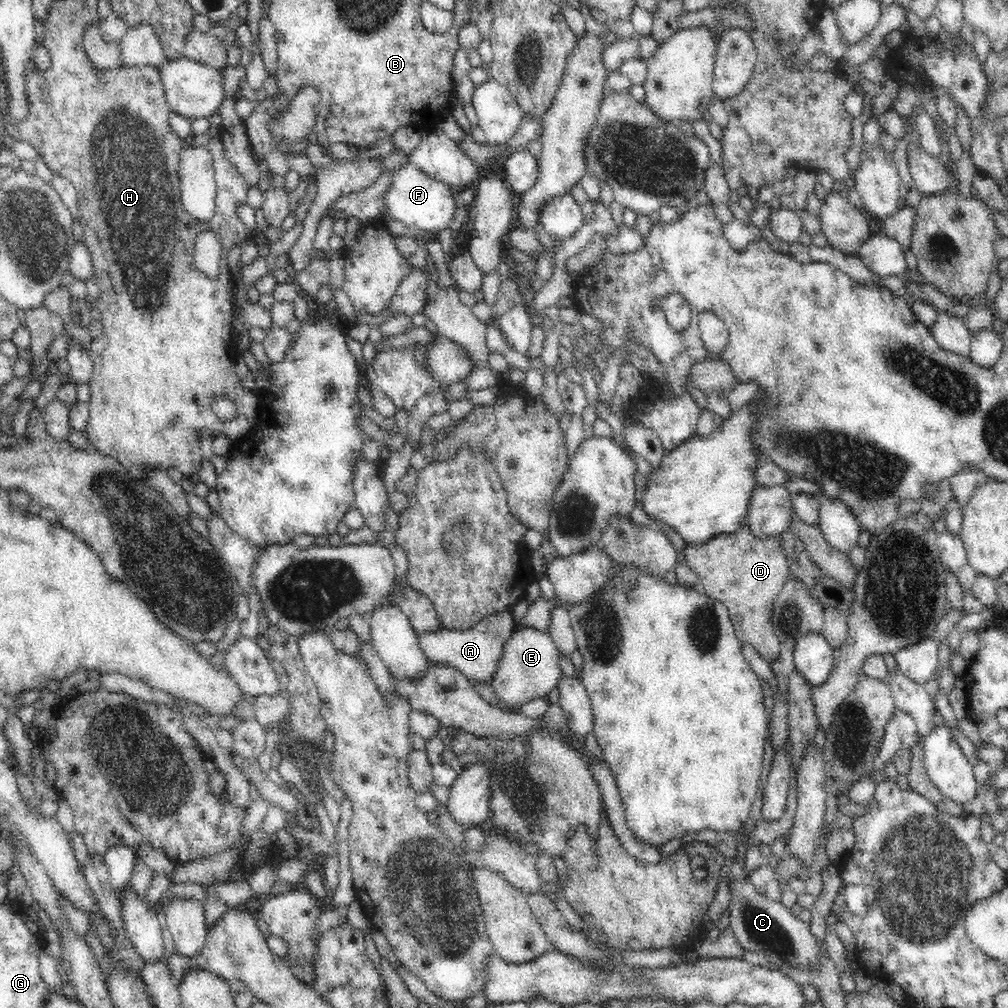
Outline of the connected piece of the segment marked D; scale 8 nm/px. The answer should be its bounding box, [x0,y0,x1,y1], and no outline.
[683,525,791,665]

